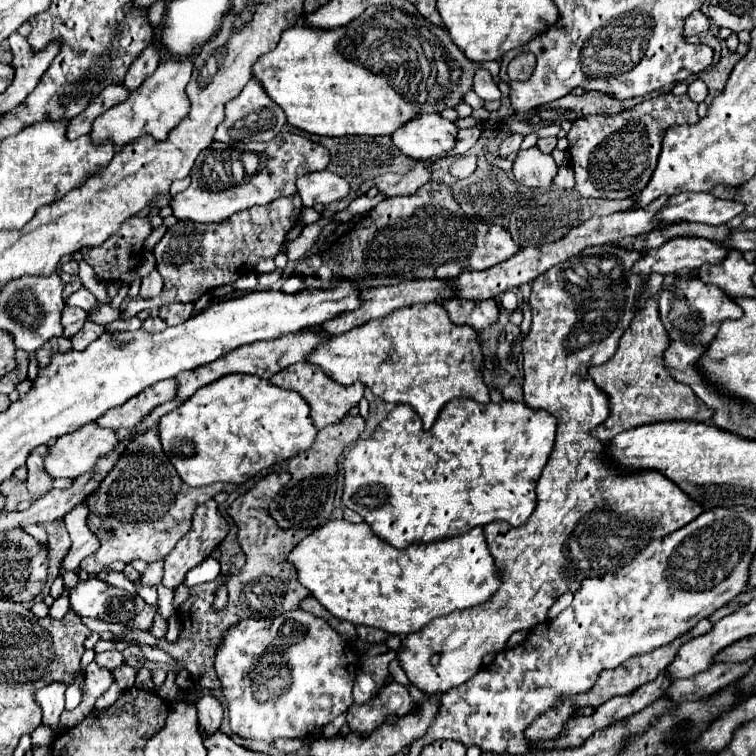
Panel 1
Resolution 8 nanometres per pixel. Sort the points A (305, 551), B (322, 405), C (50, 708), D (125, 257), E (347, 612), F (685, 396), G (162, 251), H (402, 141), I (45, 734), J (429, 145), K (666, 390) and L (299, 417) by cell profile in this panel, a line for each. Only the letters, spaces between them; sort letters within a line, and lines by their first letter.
A E
B
C
D
F K
G
H J
I
L

